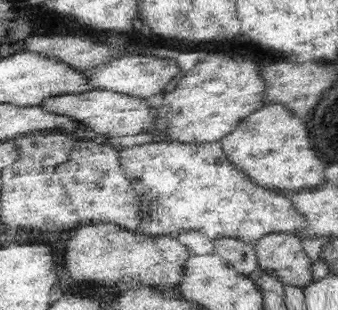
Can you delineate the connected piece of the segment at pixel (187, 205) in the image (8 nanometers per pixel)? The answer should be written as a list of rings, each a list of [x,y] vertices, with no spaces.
[[[220,141],[216,143],[146,143],[118,151],[118,165],[126,181],[132,185],[134,195],[144,201],[144,215],[136,229],[138,235],[160,239],[170,237],[176,239],[180,233],[198,231],[210,241],[216,239],[238,239],[242,243],[254,245],[264,235],[290,233],[294,235],[302,225],[302,215],[298,215],[286,197],[286,193],[264,191],[264,187],[256,187],[250,179],[246,179],[238,169],[230,165],[226,155],[222,153]]]

